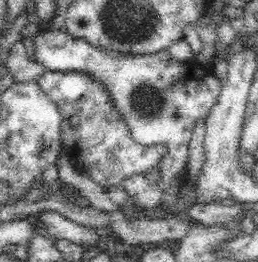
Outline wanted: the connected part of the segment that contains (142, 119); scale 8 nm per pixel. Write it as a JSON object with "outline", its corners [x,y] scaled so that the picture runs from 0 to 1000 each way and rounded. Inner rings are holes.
{"outline":[[[178,115],[174,130],[132,130],[124,141],[136,145],[143,240],[190,271],[349,282],[415,340],[523,542],[632,542],[647,553],[651,592],[609,626],[624,660],[616,695],[585,706],[558,664],[512,668],[473,695],[473,725],[500,744],[500,771],[484,786],[500,824],[543,824],[616,786],[643,725],[671,710],[694,714],[721,691],[748,492],[764,466],[798,466],[810,450],[841,374],[857,366],[864,305],[837,290],[822,252],[783,248],[752,225],[686,237],[659,221],[647,195],[465,214],[450,198],[345,172],[248,115]]]}

